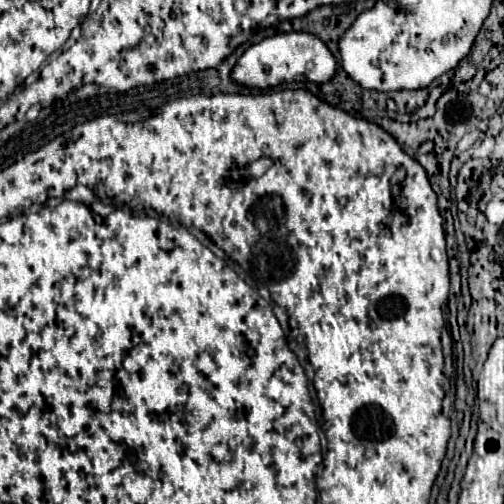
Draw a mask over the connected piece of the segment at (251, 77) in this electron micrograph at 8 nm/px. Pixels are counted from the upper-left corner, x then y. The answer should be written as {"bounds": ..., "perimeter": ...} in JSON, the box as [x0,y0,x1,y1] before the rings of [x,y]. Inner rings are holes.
{"bounds":[230,33,336,89],"perimeter":[[[280,33],[274,37],[266,37],[264,41],[252,45],[242,53],[236,61],[230,77],[234,83],[252,87],[252,89],[268,89],[280,83],[294,83],[294,81],[312,81],[324,83],[336,73],[336,59],[328,51],[328,47],[310,33]]]}

